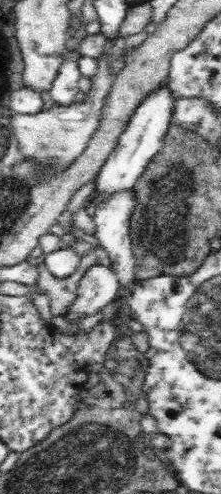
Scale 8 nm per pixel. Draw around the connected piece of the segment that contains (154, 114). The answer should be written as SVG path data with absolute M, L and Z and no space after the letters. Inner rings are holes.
M164 84L150 98L146 98L140 103L140 107L130 118L130 123L127 125L126 131L120 136L115 149L111 150L107 160L101 165L99 173L93 178L93 192L86 203L91 212L105 206L114 195L132 190L136 181L141 178L147 163L163 145L163 136L170 126L172 100L173 97L171 97L171 93L168 93L166 84Z

